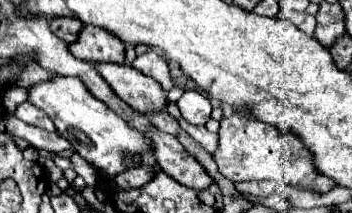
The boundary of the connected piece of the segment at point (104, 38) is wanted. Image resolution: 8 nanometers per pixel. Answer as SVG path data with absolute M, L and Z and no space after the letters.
M84 25L82 31L78 33L78 39L70 43L68 49L76 59L98 65L98 63L124 63L126 45L116 35L110 35L110 31L106 29Z

